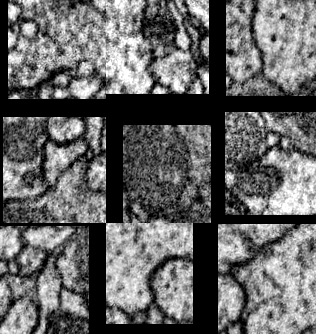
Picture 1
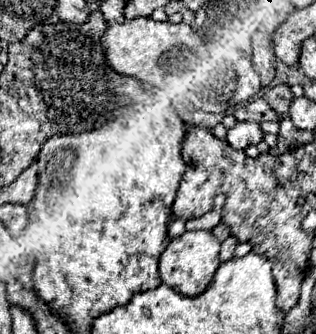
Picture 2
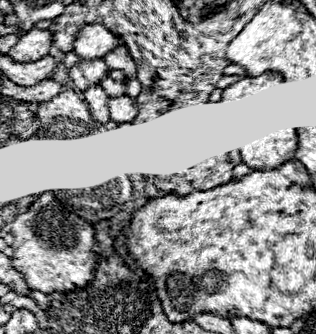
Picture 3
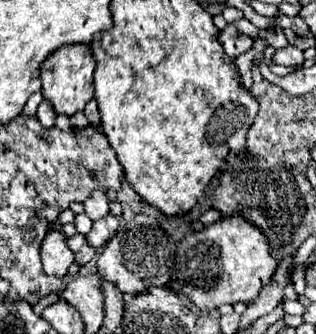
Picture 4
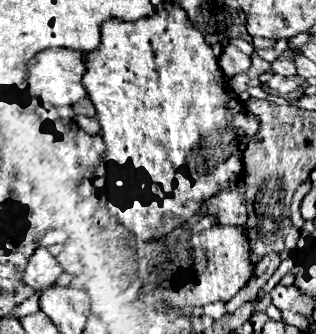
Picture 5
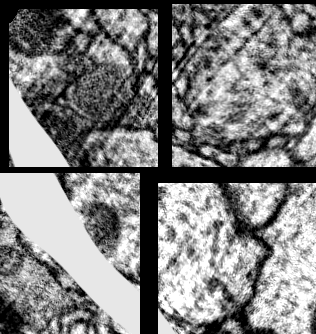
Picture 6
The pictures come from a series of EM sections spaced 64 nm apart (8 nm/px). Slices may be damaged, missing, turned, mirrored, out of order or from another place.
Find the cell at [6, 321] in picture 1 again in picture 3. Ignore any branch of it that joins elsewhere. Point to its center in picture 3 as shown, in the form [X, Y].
[25, 74]

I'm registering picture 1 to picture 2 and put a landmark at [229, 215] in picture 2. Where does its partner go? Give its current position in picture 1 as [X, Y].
[91, 6]

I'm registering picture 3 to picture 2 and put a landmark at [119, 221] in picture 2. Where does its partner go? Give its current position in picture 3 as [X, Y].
[251, 222]

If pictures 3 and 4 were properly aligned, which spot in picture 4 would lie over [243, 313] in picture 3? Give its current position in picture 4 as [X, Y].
[220, 57]

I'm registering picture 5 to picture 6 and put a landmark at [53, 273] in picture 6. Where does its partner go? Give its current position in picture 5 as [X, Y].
[255, 138]

